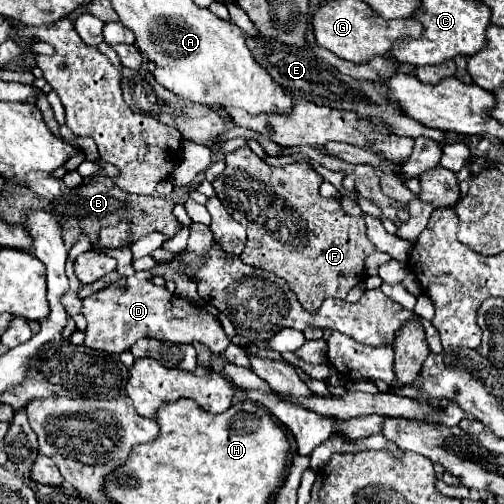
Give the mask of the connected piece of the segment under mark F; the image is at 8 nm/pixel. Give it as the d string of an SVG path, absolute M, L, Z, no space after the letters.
M241 146L225 156L225 170L213 180L215 196L227 212L247 230L247 244L239 256L245 264L269 270L287 280L297 294L301 306L309 312L321 308L325 298L345 298L353 286L365 280L365 258L375 252L365 236L365 222L361 216L347 214L339 200L329 200L319 194L323 178L307 164L293 162L289 166L269 166L255 156L247 146Z

